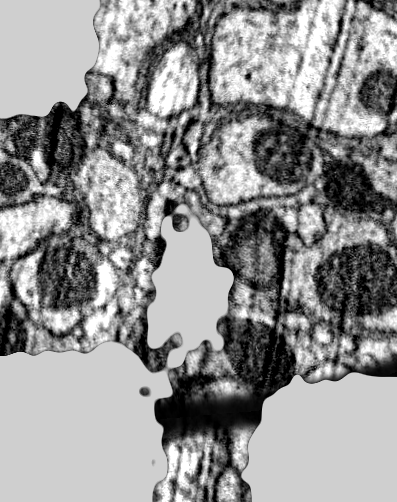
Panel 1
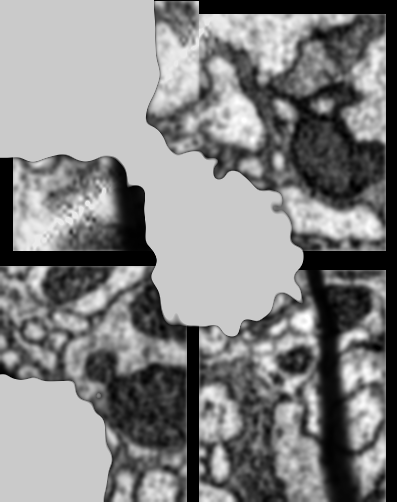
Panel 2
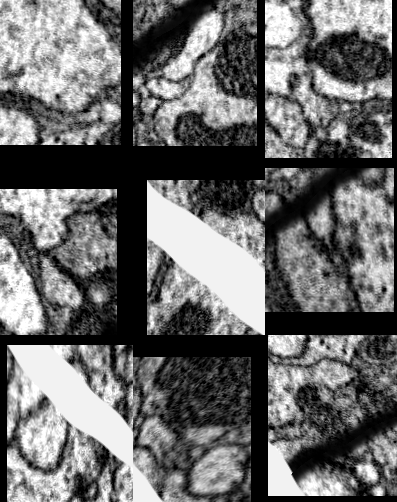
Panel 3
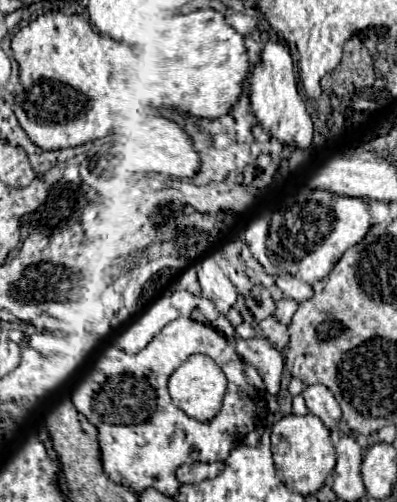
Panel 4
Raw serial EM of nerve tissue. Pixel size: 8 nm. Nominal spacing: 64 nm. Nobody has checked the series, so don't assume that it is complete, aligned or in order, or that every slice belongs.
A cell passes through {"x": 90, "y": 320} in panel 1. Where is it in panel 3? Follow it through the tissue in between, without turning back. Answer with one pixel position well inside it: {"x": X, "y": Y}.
{"x": 161, "y": 88}

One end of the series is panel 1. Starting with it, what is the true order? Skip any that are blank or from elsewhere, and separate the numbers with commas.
1, 4, 2, 3

